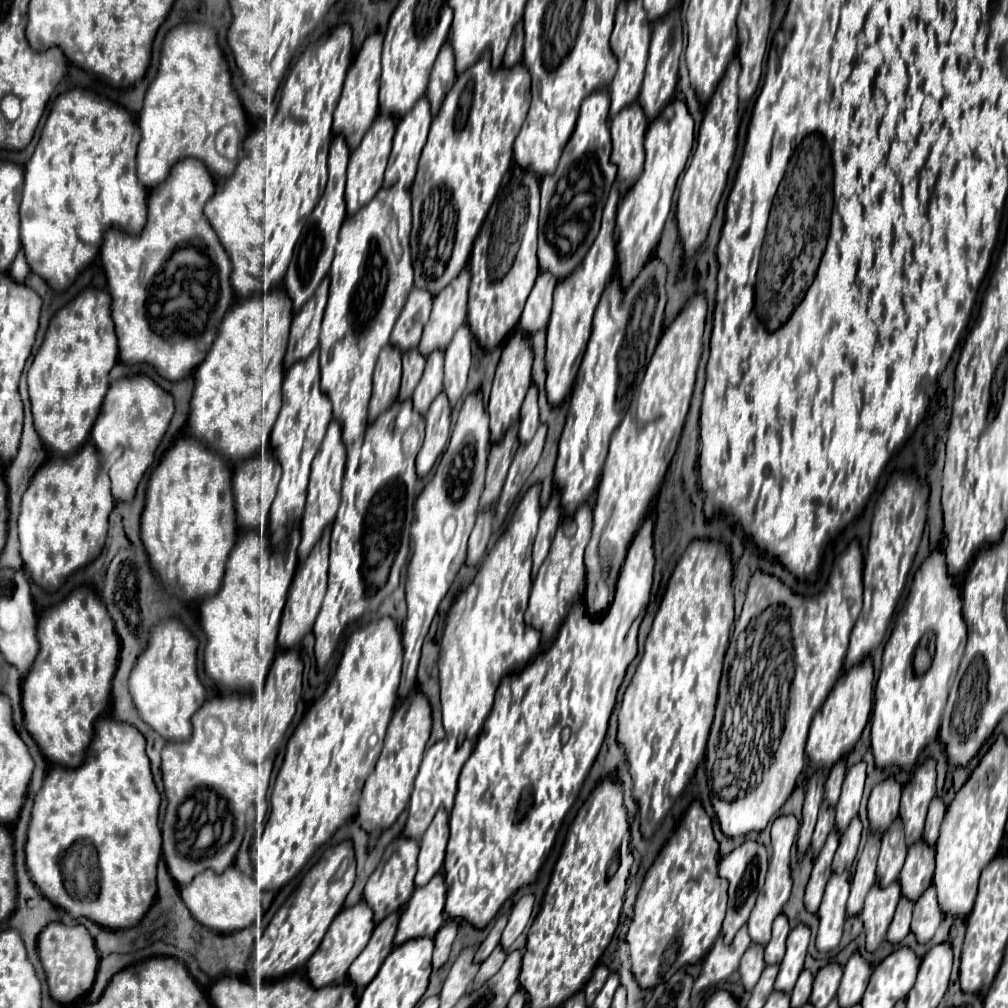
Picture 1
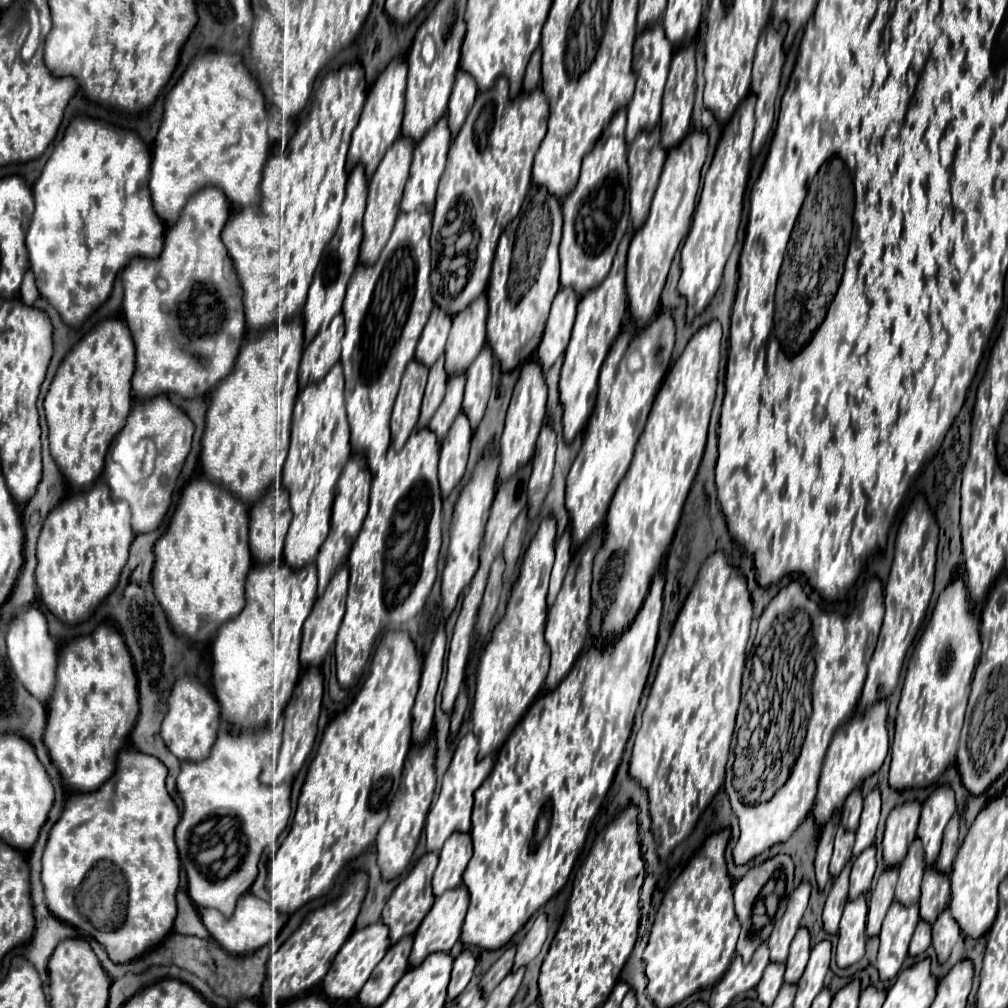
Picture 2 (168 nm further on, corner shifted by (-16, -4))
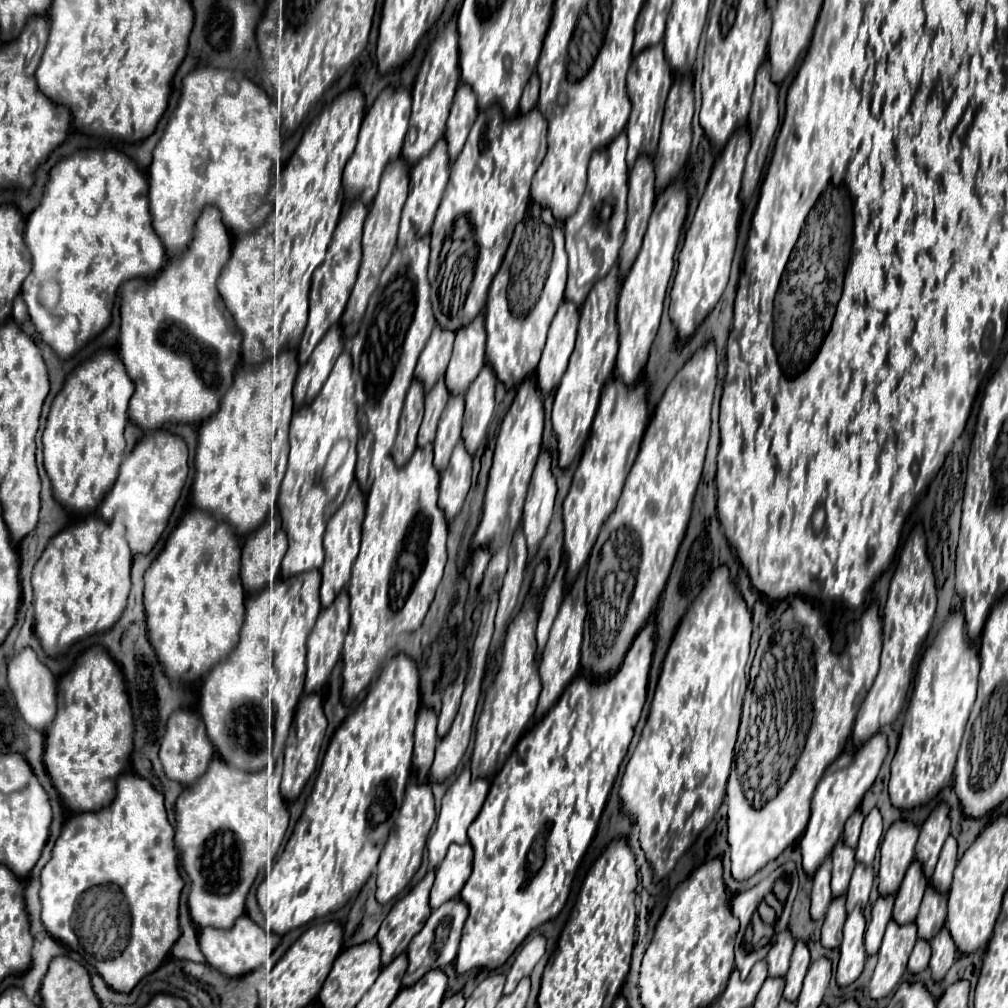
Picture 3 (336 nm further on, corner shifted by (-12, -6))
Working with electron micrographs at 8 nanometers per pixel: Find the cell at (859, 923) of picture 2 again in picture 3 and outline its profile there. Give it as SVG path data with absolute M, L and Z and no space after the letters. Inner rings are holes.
M856 907L852 913L848 913L844 923L844 939L840 945L840 961L836 969L836 981L840 987L850 985L864 969L864 927L866 919L862 915L862 909Z

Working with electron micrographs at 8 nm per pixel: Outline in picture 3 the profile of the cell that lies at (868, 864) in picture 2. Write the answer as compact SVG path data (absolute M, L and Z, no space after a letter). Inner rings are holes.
M858 863L854 873L852 873L852 879L850 879L850 887L848 887L848 899L846 899L846 909L852 911L856 905L860 907L866 907L868 903L868 895L870 895L870 889L872 889L872 883L874 883L874 873L872 873L872 867L870 865L864 865L864 863Z

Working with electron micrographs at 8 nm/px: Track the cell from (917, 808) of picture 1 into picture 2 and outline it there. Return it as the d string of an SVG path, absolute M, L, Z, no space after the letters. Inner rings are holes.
M946 785L938 787L922 807L918 837L920 837L922 845L924 845L928 869L934 867L934 863L936 863L936 857L940 853L944 827L948 825L948 821L950 821L950 817L954 813L956 813L954 791L950 787L946 787Z

